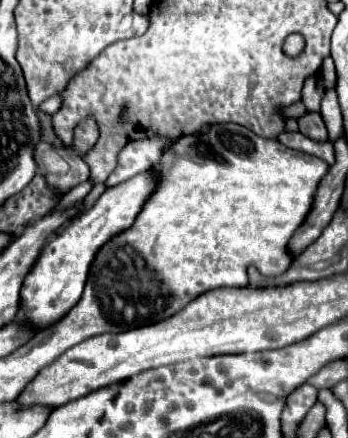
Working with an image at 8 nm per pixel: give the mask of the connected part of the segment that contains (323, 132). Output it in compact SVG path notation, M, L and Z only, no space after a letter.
M305 113L299 119L299 131L313 141L327 141L327 127L319 113Z

